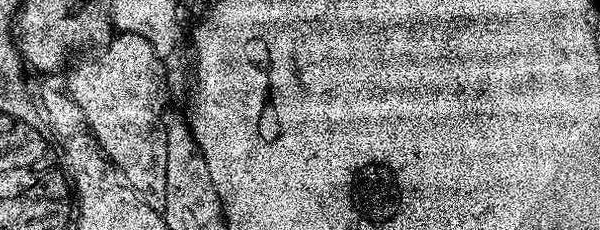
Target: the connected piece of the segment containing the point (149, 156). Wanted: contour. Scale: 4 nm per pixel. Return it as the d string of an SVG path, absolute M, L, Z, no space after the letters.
M131 33L115 34L109 44L99 50L96 57L78 62L70 71L66 92L85 115L99 149L115 168L126 178L127 185L153 210L163 212L167 203L168 145L166 111L160 105L168 105L165 62L143 36Z

